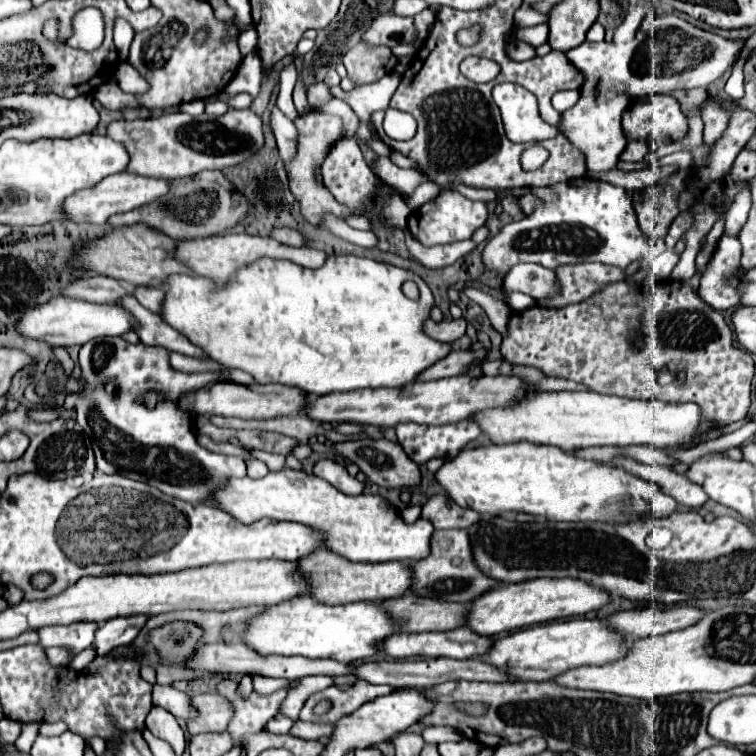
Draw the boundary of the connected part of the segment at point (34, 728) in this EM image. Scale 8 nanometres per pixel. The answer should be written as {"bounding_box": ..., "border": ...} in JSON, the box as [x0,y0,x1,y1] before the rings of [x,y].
{"bounding_box":[15,724,39,746],"border":[[[23,724],[23,726],[21,726],[21,734],[19,734],[19,738],[15,740],[15,744],[31,746],[33,740],[35,740],[35,736],[37,736],[37,732],[39,732],[39,724]]]}

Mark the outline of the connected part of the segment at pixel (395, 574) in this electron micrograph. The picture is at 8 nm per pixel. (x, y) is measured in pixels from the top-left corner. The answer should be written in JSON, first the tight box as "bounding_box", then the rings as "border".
{"bounding_box":[299,550,413,604],"border":[[[321,550],[315,552],[313,556],[307,556],[299,562],[301,572],[309,576],[309,582],[313,582],[313,598],[325,602],[325,604],[351,604],[351,602],[383,602],[389,598],[403,596],[409,592],[413,584],[413,570],[411,564],[407,562],[379,562],[379,564],[369,564],[369,562],[351,562],[335,552]]]}

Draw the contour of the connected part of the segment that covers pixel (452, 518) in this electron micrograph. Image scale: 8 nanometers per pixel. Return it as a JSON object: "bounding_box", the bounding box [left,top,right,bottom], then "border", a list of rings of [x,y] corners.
{"bounding_box":[421,494,481,530],"border":[[[433,494],[423,504],[421,516],[427,518],[427,520],[433,520],[433,526],[437,530],[445,530],[445,528],[469,528],[477,520],[481,520],[481,516],[475,510],[465,510],[465,508],[457,506],[455,500],[449,498],[447,494]]]}

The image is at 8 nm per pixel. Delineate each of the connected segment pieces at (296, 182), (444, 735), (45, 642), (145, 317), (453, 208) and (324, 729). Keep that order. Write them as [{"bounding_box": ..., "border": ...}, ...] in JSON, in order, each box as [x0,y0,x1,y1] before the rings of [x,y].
[{"bounding_box":[285,110,359,228],"border":[[[307,110],[305,114],[299,114],[295,118],[295,128],[297,128],[297,154],[285,164],[287,176],[289,176],[289,190],[293,192],[295,200],[299,202],[303,218],[317,228],[323,228],[323,214],[333,214],[339,220],[345,220],[347,216],[359,216],[359,212],[351,210],[349,206],[337,202],[329,188],[325,184],[317,182],[317,170],[321,168],[325,156],[333,148],[333,144],[341,138],[341,118],[321,112],[321,110]]]},{"bounding_box":[422,726,465,744],"border":[[[429,726],[423,731],[422,737],[426,742],[436,744],[445,742],[445,740],[463,740],[465,738],[459,730],[449,728],[449,726]]]},{"bounding_box":[37,622,97,656],"border":[[[75,622],[69,626],[45,626],[39,628],[37,634],[41,638],[43,648],[61,646],[61,648],[69,648],[77,656],[79,652],[89,648],[95,628],[97,624],[93,622]]]},{"bounding_box":[119,296,209,360],"border":[[[133,296],[121,298],[119,304],[123,308],[127,308],[141,322],[141,330],[137,334],[139,334],[143,344],[165,346],[167,350],[173,350],[173,352],[179,352],[179,354],[185,354],[185,356],[193,356],[193,358],[199,358],[199,360],[207,360],[209,358],[199,346],[191,344],[185,336],[181,336],[181,332],[177,332],[175,328],[165,324],[161,320],[161,316],[149,312],[137,300],[133,300]]]},{"bounding_box":[407,190,489,246],"border":[[[443,190],[435,200],[411,212],[407,226],[413,238],[417,238],[423,246],[437,246],[437,244],[449,244],[449,242],[471,238],[473,232],[487,222],[487,216],[489,216],[489,210],[485,202],[471,202],[461,194]]]},{"bounding_box":[289,720,335,740],"border":[[[297,720],[289,730],[289,734],[295,734],[305,740],[319,740],[321,736],[331,736],[333,730],[335,730],[335,724],[313,724],[313,722]]]}]

